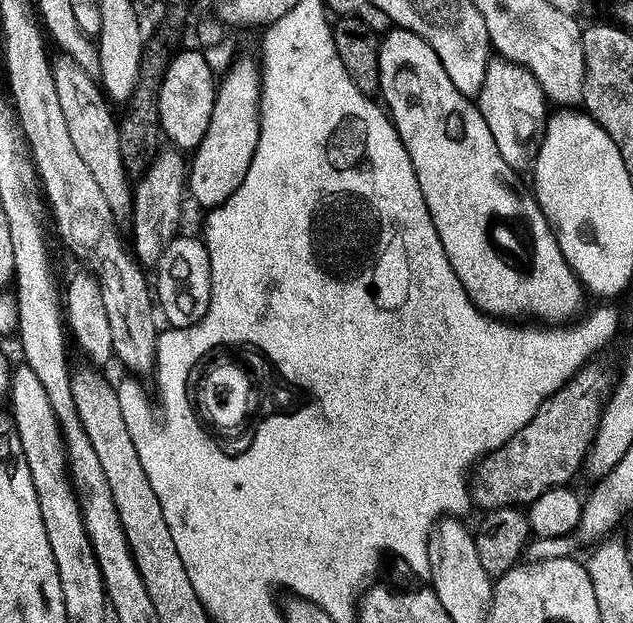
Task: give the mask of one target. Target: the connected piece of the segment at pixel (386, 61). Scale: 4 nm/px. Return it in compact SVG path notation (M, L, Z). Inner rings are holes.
M394 28L381 39L378 51L378 89L381 101L412 160L416 180L420 180L420 192L424 192L424 204L428 204L432 224L436 224L436 232L440 236L441 244L444 245L448 262L459 277L465 292L474 301L474 305L483 314L499 320L518 320L514 318L520 317L521 314L539 318L542 321L539 323L542 324L558 324L563 319L577 319L584 310L578 305L578 294L486 294L486 274L490 272L488 268L496 268L496 258L500 254L494 239L494 230L490 228L490 221L497 214L504 218L502 220L513 219L510 218L513 214L518 220L537 219L540 214L538 203L534 201L533 193L526 191L525 194L524 191L517 190L519 175L506 163L504 156L500 156L500 148L496 148L496 140L492 140L492 132L488 132L484 116L480 116L477 105L462 93L460 87L452 84L452 80L448 80L448 72L444 72L440 56L432 52L432 48L423 38L407 30Z

